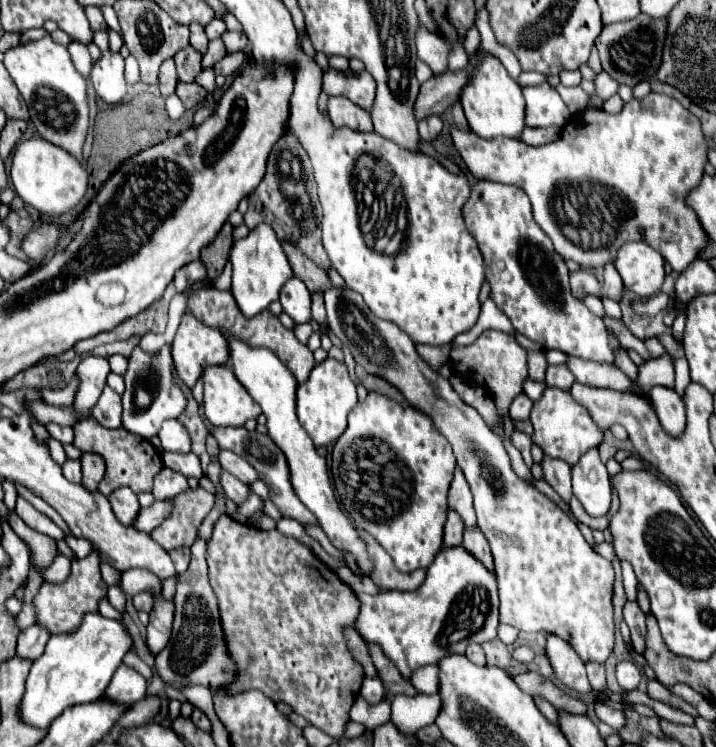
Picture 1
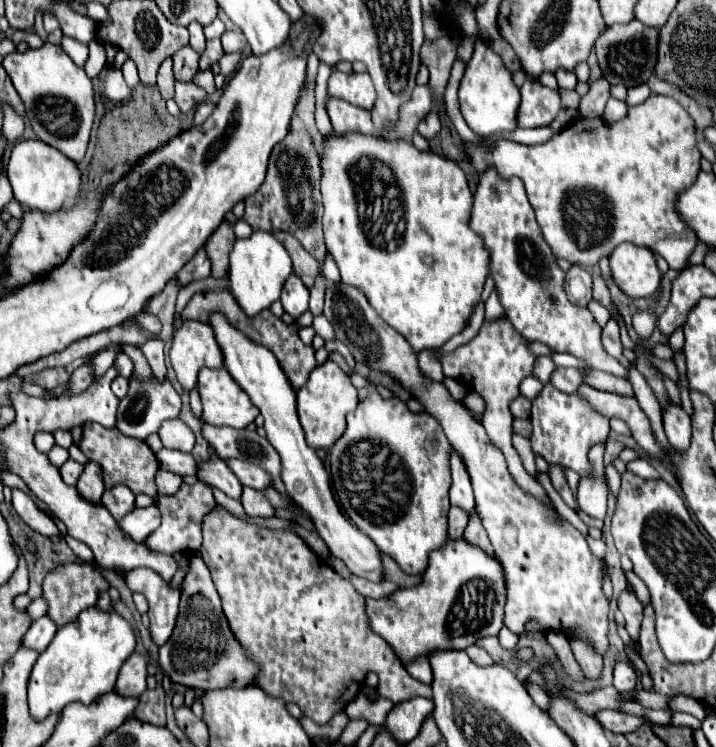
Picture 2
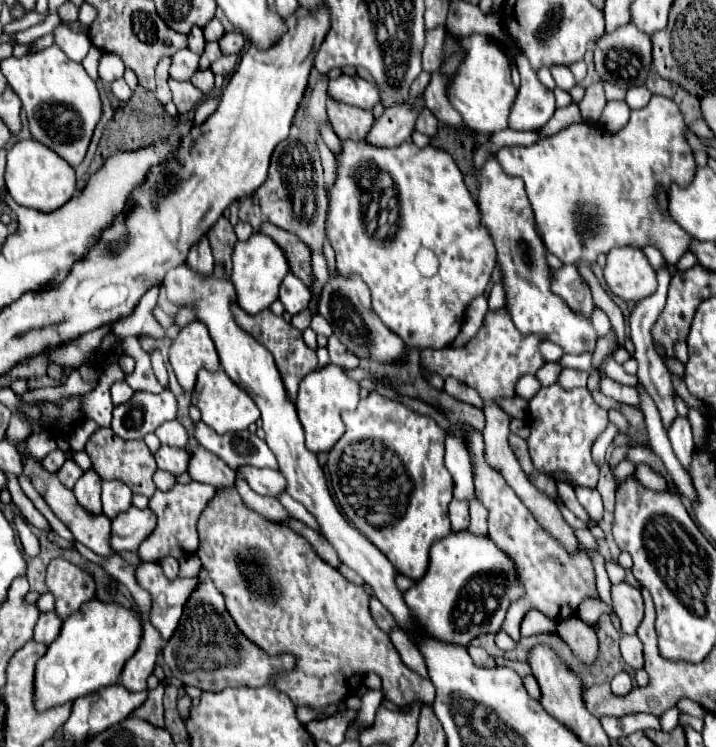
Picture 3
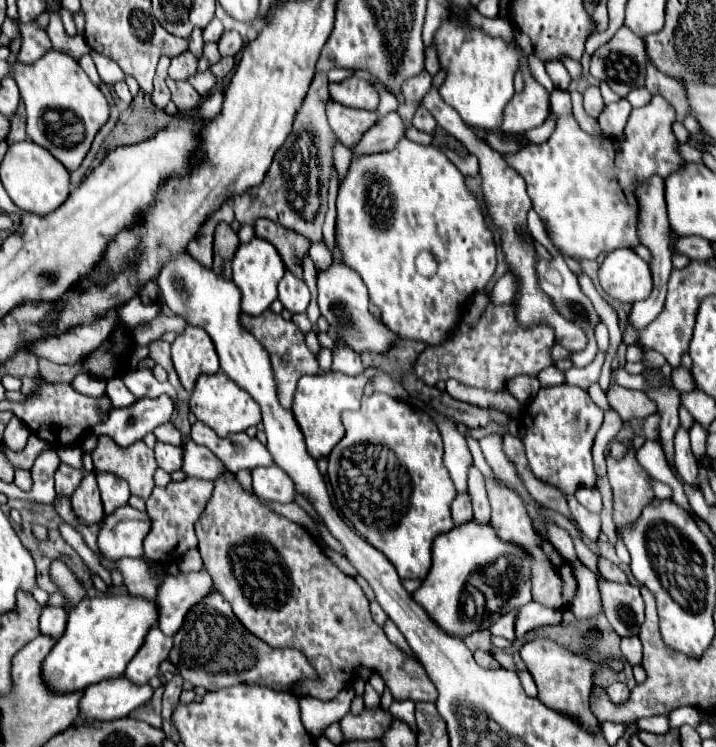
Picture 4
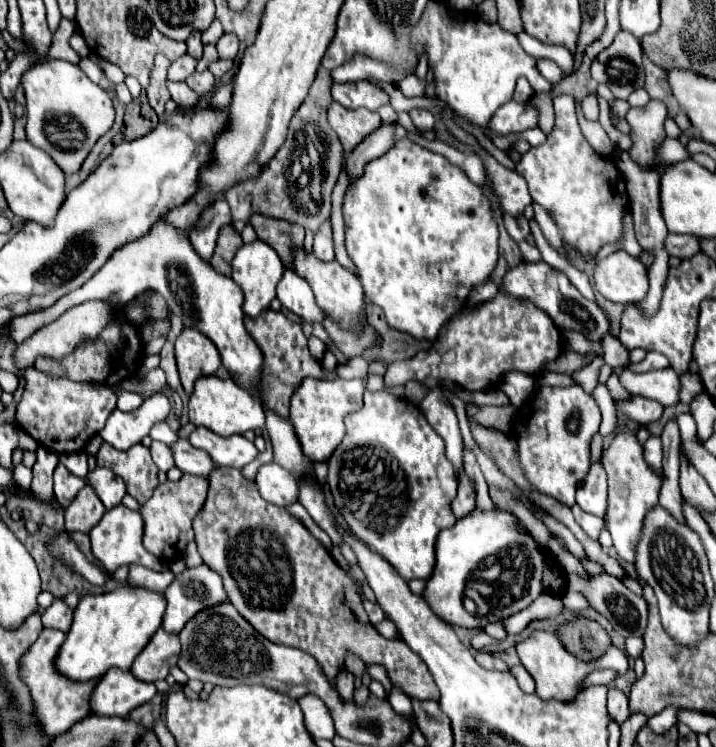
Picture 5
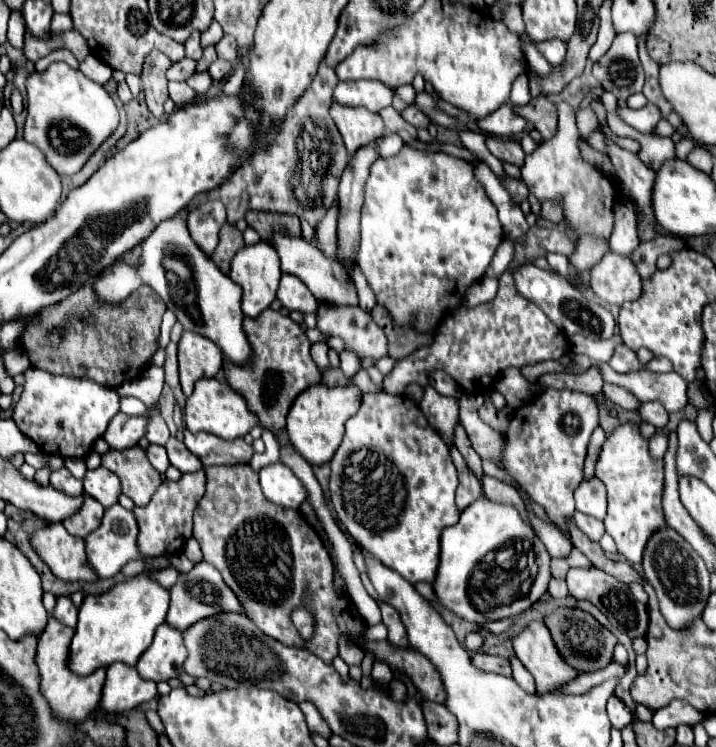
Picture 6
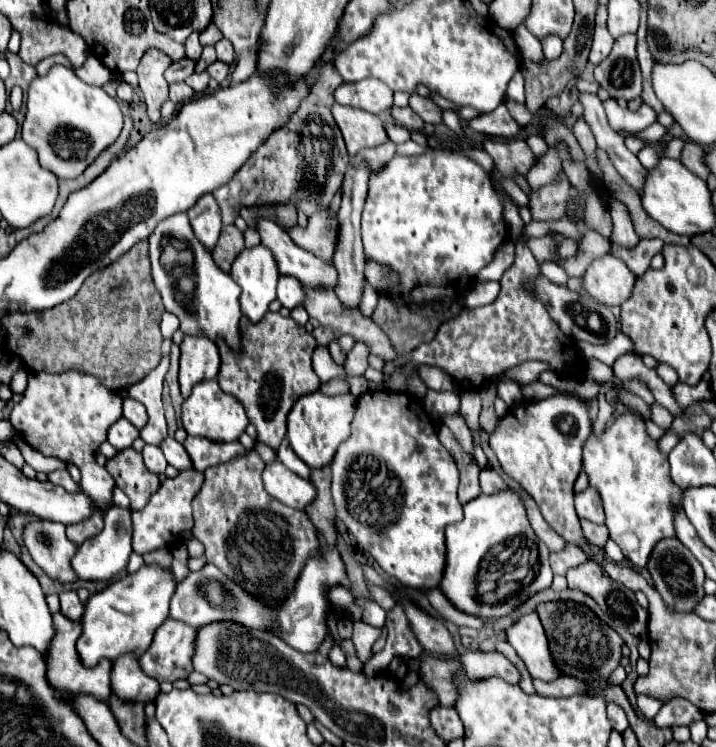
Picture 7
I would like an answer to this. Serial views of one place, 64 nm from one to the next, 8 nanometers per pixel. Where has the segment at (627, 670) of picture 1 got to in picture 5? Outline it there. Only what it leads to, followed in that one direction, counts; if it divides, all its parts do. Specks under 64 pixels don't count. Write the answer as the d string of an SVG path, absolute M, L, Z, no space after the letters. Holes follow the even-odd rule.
M618 688L608 690L608 712L618 724L622 724L628 718L628 696L622 690Z

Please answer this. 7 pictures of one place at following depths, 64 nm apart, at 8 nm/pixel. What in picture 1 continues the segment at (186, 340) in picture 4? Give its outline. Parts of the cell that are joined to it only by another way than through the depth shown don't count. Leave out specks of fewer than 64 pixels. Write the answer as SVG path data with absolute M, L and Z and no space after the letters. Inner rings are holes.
M184 312L176 338L172 342L172 356L174 356L174 364L176 364L176 372L178 372L180 380L188 388L192 388L196 384L196 380L202 376L206 366L228 362L230 348L228 348L228 340L216 328L208 328L208 326L200 324L196 318L192 318L190 312Z

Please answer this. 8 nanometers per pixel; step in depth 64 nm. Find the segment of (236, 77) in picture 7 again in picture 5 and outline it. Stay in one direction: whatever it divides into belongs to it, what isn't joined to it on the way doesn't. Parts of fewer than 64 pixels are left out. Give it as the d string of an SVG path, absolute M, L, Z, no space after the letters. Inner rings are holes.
M232 82L216 88L208 106L210 108L216 108L216 110L224 110L230 104L230 94L232 94Z

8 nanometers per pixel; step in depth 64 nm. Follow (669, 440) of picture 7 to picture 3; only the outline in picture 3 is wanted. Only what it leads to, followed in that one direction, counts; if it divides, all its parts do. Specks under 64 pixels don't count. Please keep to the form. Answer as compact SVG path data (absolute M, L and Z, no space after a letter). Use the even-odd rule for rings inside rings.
M638 446L638 448L630 448L630 450L626 452L626 460L628 460L628 462L632 462L632 464L640 464L640 462L644 462L644 464L652 466L656 472L660 472L660 474L662 474L662 476L668 480L670 490L676 494L676 488L672 488L672 480L670 480L670 476L668 476L668 472L666 472L666 468L662 466L662 462L658 460L658 456L652 452L652 448L650 448L650 446Z

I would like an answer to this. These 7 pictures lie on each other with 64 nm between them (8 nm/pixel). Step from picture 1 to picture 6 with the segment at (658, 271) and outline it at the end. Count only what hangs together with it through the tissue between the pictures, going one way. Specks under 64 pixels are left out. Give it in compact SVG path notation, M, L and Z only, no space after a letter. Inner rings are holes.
M606 252L604 258L590 270L590 288L606 304L624 304L640 298L642 278L636 272L636 264L628 256Z

